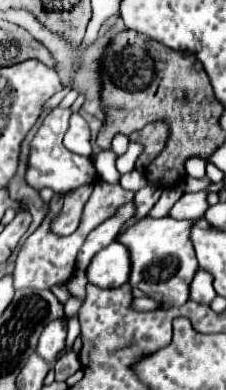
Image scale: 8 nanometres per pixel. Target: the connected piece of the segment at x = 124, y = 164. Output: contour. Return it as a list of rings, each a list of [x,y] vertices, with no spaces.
[[[130,142],[128,152],[116,160],[116,168],[118,168],[120,174],[126,174],[126,172],[134,170],[134,162],[138,158],[138,152],[142,152],[142,146],[136,144],[136,142]]]

